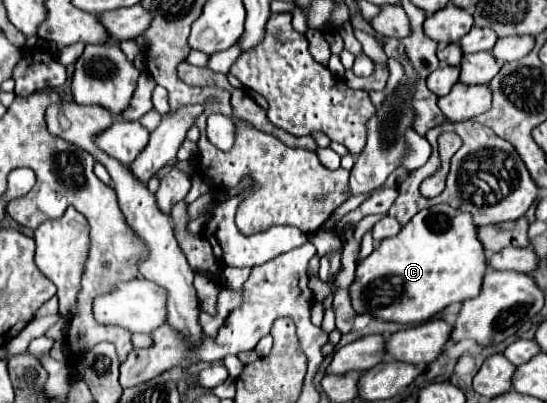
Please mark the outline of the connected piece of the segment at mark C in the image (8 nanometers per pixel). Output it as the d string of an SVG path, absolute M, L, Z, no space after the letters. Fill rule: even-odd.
M435 205L419 211L395 237L387 237L379 247L357 265L351 285L351 301L357 313L369 313L383 321L423 323L455 301L467 301L479 295L483 275L487 271L485 249L477 239L477 227L471 215L449 205Z

